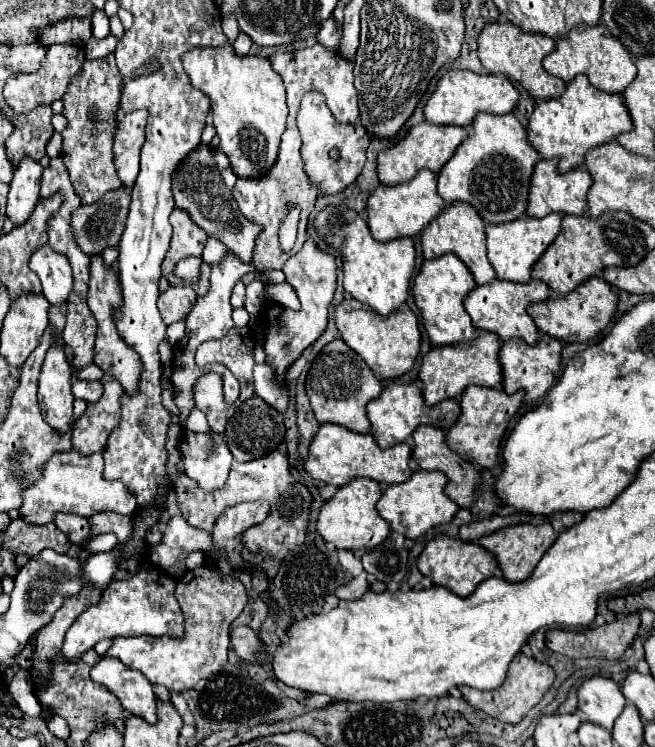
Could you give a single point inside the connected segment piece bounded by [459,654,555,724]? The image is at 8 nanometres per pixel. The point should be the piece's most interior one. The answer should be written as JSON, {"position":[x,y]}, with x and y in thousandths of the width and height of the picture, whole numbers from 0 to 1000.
{"position":[805,910]}

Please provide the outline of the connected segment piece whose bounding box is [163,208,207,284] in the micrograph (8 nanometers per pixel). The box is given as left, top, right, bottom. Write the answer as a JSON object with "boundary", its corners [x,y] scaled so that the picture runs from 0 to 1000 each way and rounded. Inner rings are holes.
{"boundary":[[[267,278],[258,289],[258,297],[264,303],[264,316],[261,316],[261,332],[249,348],[249,369],[261,380],[282,380],[273,372],[264,372],[264,359],[276,345],[285,343],[307,343],[310,329],[316,324],[316,313],[285,289],[285,284]]]}

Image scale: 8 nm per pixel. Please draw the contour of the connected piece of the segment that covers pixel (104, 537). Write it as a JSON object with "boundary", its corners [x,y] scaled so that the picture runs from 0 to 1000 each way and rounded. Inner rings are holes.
{"boundary":[[[151,715],[136,726],[136,736],[139,739],[166,739],[169,731],[176,731],[176,720],[169,715]]]}

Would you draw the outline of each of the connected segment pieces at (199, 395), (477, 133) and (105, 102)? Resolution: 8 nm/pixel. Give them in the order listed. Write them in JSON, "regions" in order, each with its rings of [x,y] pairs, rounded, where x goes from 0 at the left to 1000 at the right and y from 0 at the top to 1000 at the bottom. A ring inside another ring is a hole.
{"regions":[[[[328,498],[310,501],[295,519],[295,538],[298,538],[298,546],[304,546],[304,549],[307,549],[307,544],[322,544],[325,554],[347,546],[340,541],[340,509],[337,509],[337,503]]],[[[731,150],[719,171],[722,177],[698,195],[695,206],[670,228],[667,257],[679,273],[719,273],[740,300],[780,297],[802,286],[811,230],[826,209],[805,193],[805,177],[783,150],[765,155]]],[[[173,75],[151,80],[130,80],[124,96],[105,107],[102,123],[96,126],[96,155],[102,158],[102,171],[93,174],[96,203],[93,214],[102,222],[115,260],[127,273],[151,268],[166,254],[185,249],[185,241],[173,222],[173,179],[179,166],[179,147],[185,134],[185,99],[176,88]]]]}

